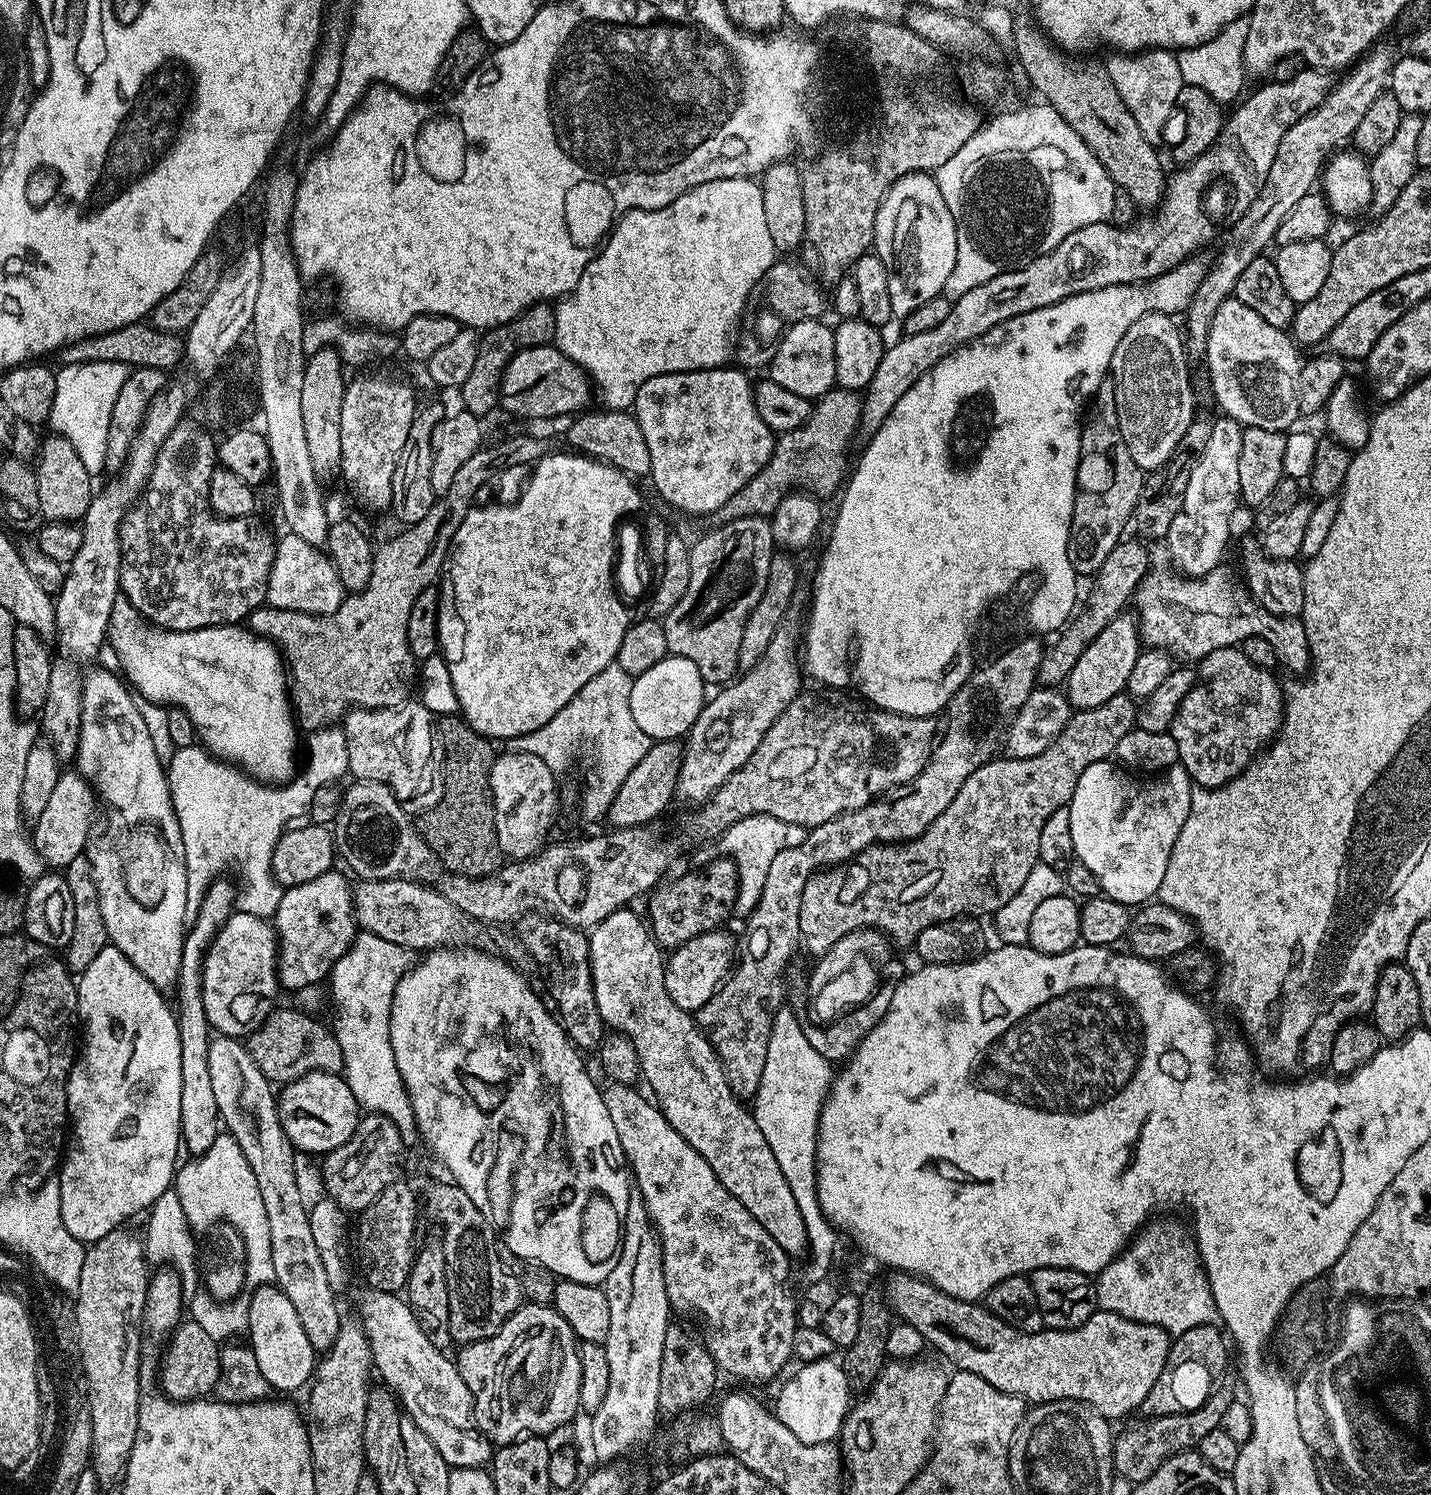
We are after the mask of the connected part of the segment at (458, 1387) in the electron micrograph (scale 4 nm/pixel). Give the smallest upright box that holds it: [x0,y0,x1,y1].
[358,1287,494,1468]

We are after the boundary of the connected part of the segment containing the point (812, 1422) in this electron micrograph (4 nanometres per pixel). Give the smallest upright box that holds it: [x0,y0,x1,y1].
[774,1358,850,1442]

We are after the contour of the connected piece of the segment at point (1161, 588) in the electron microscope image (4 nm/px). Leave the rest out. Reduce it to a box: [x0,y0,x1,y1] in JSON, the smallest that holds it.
[1134,567,1312,674]

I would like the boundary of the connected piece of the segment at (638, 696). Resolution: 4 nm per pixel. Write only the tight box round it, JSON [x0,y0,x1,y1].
[631,654,706,742]

